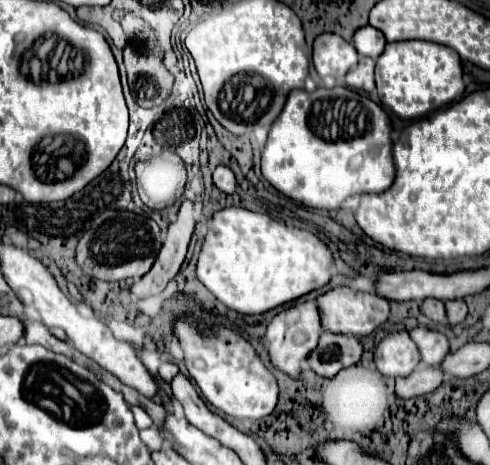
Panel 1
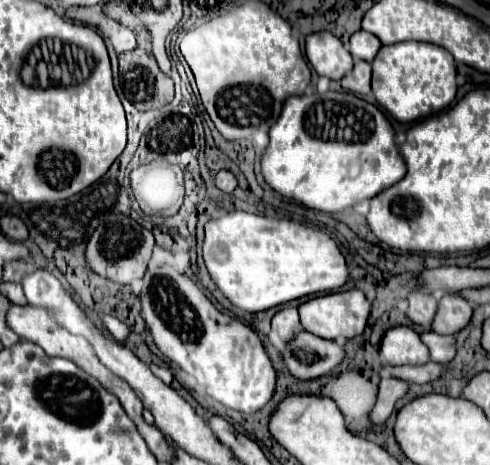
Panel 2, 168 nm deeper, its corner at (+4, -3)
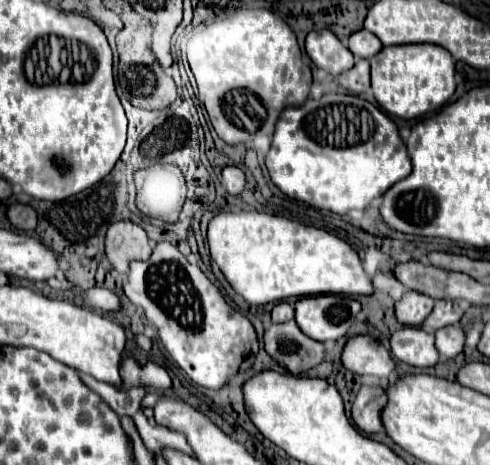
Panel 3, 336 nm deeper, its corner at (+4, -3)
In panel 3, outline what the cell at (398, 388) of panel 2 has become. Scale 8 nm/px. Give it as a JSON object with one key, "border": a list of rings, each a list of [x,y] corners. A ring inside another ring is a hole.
{"border":[[[382,385],[362,387],[352,405],[352,421],[364,433],[378,433],[382,429],[380,411],[386,405],[386,395]]]}

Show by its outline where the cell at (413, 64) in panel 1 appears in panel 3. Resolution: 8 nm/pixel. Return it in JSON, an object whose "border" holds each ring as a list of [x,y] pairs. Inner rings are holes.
{"border":[[[408,43],[384,47],[370,59],[372,91],[379,107],[400,119],[416,119],[438,111],[454,95],[454,59],[434,43]]]}

